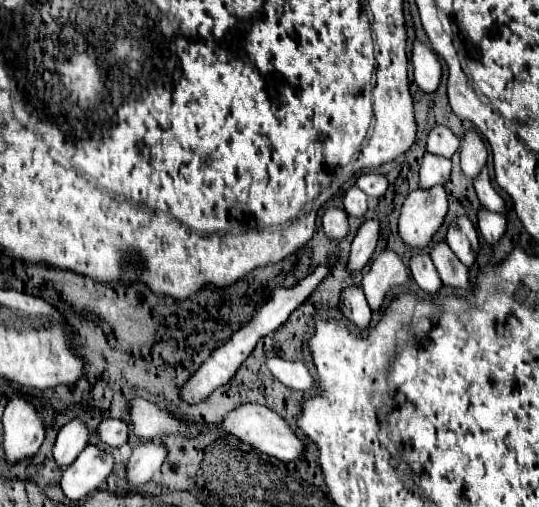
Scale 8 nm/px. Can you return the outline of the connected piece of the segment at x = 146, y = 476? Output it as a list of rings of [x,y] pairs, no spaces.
[[[155,443],[137,445],[127,463],[127,483],[135,487],[149,483],[155,477],[155,473],[161,469],[165,453],[167,449],[157,447]]]

